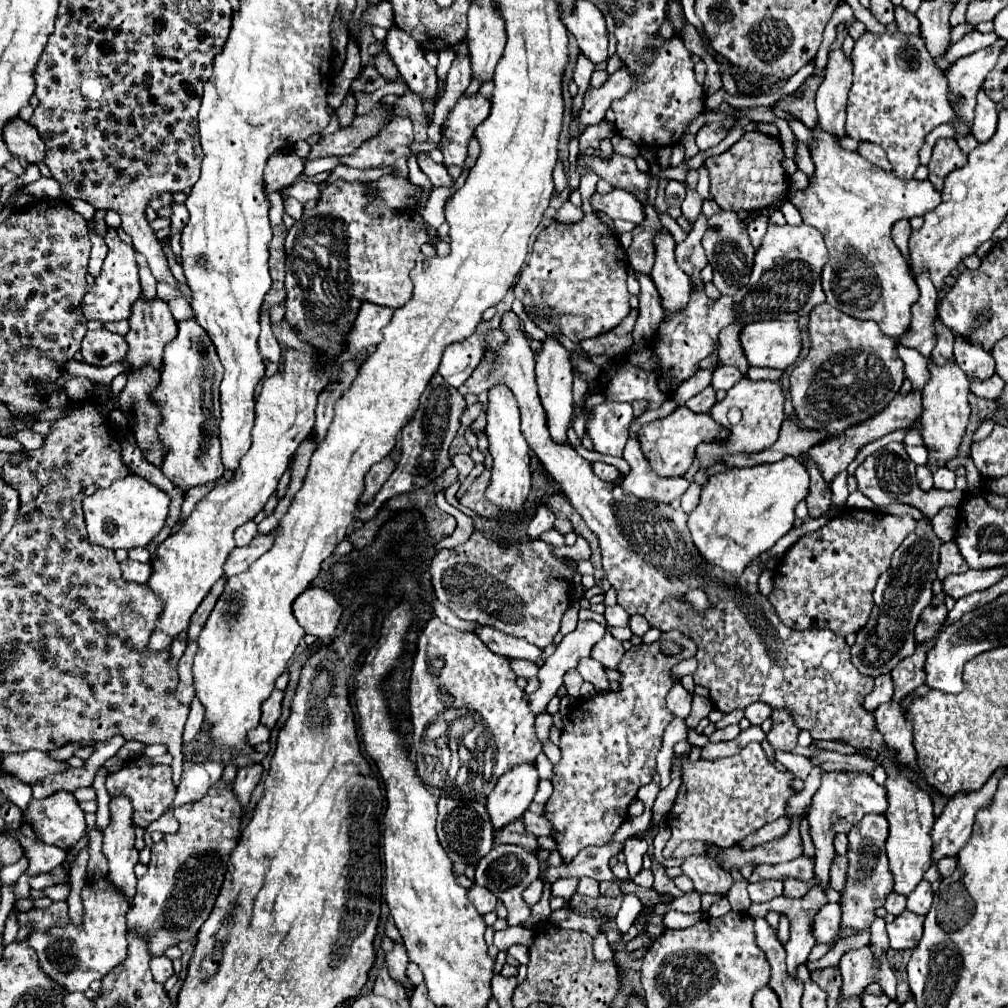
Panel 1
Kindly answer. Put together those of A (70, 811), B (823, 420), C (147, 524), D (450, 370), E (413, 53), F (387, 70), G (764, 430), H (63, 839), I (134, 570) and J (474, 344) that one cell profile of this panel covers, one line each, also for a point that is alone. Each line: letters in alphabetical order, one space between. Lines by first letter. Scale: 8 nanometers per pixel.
A H
B
C
D J
E
F
G
I

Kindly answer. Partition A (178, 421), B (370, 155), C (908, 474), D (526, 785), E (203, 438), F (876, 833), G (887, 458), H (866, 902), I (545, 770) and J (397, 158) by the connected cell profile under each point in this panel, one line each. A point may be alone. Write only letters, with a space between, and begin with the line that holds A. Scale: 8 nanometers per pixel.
A E
B J
C G
D
F H
I

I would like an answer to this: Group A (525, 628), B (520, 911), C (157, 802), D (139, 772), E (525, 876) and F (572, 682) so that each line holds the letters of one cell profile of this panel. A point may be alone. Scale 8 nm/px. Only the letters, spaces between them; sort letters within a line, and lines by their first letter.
A
B E
C D
F

